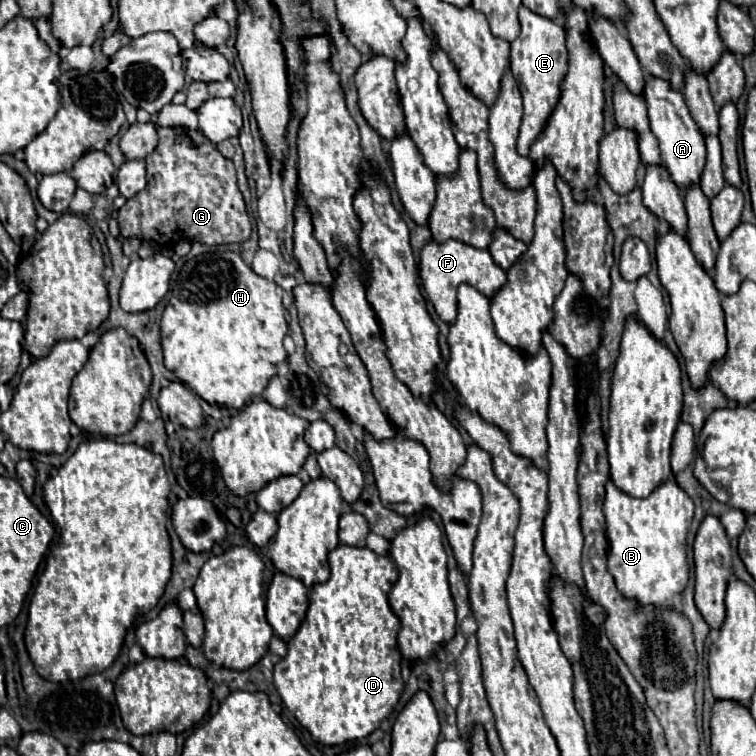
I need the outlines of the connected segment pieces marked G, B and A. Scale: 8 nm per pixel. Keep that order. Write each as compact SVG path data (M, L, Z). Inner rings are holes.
M157 127L159 145L155 151L145 157L147 165L147 187L129 199L119 209L119 231L125 239L153 241L161 247L167 247L179 239L197 241L203 245L227 245L243 243L251 237L251 221L241 191L237 189L235 165L231 159L223 157L219 149L199 131L187 127Z
M611 481L607 483L603 513L607 519L607 569L625 599L637 601L641 607L655 605L673 609L673 597L679 595L689 581L689 563L685 553L685 537L693 519L693 501L679 489L675 481L665 481L645 499L629 497Z
M647 77L643 97L647 103L649 111L649 123L651 131L659 139L659 149L661 149L661 161L671 173L671 179L683 189L691 183L699 183L701 169L705 165L705 141L699 131L699 125L689 113L689 107L683 99L683 93L673 89L667 79L661 77Z

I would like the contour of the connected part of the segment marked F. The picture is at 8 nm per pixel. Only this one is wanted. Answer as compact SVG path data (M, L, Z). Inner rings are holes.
M449 239L445 243L429 241L421 253L419 275L421 275L423 289L427 293L427 299L433 303L437 315L447 325L455 323L455 319L457 319L457 287L461 283L475 287L479 293L483 293L489 299L507 283L507 273L493 263L493 259L487 251L479 251L471 245L465 245L455 239Z

